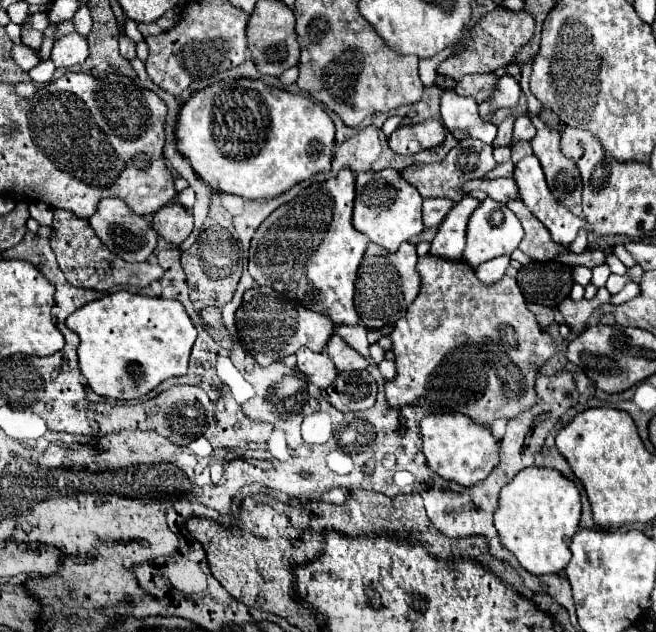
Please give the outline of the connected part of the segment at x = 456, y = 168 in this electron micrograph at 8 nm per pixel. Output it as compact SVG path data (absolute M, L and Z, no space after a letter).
M465 138L461 140L447 156L443 162L439 164L429 164L429 166L411 166L403 172L403 178L415 186L419 190L419 194L423 198L453 198L455 202L461 200L461 196L465 196L459 186L467 180L475 180L475 178L483 178L489 170L495 168L495 158L493 158L493 146L483 144L481 140L475 138Z

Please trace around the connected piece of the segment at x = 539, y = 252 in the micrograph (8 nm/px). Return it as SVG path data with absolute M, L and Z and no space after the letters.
M521 199L510 200L506 206L521 218L521 224L523 224L523 230L525 230L525 238L519 244L521 252L531 256L533 260L551 260L555 254L567 252L565 246L553 244L545 226L537 218L531 216L529 208L523 204Z

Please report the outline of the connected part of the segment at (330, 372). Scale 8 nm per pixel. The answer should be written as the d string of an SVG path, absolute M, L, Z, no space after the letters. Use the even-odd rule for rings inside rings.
M307 348L297 352L297 368L301 368L305 376L321 390L331 386L339 374L333 360L325 352L309 352Z

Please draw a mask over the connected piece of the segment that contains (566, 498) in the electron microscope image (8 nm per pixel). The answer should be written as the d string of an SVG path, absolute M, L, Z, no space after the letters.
M525 468L499 496L495 528L503 546L513 552L519 564L531 574L557 574L569 564L569 542L579 528L581 494L579 488L553 468Z

